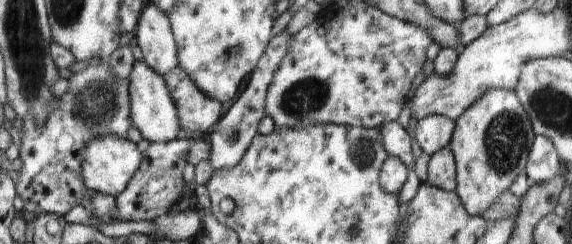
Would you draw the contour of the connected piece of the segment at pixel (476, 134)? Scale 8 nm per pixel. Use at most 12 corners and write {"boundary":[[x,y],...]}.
{"boundary":[[515,90],[455,121],[464,208],[479,216],[526,171],[536,136]]}

